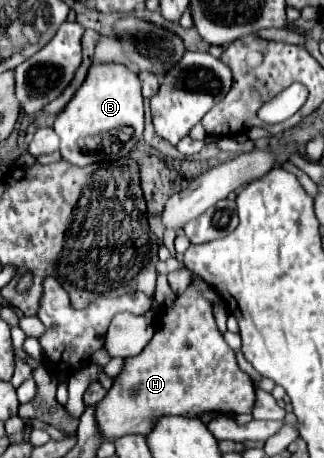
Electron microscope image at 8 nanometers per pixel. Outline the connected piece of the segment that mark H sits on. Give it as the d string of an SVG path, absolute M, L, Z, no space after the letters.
M192 284L188 290L174 300L172 308L162 310L158 332L150 340L150 344L134 358L126 358L122 374L114 380L112 388L104 396L102 402L96 404L96 420L98 430L106 436L108 442L114 442L126 434L146 434L150 432L156 416L176 414L176 416L198 416L200 412L216 412L216 414L248 414L254 408L256 392L250 376L240 370L232 348L224 342L222 334L216 328L216 320L212 314L212 304L200 294L200 290Z

